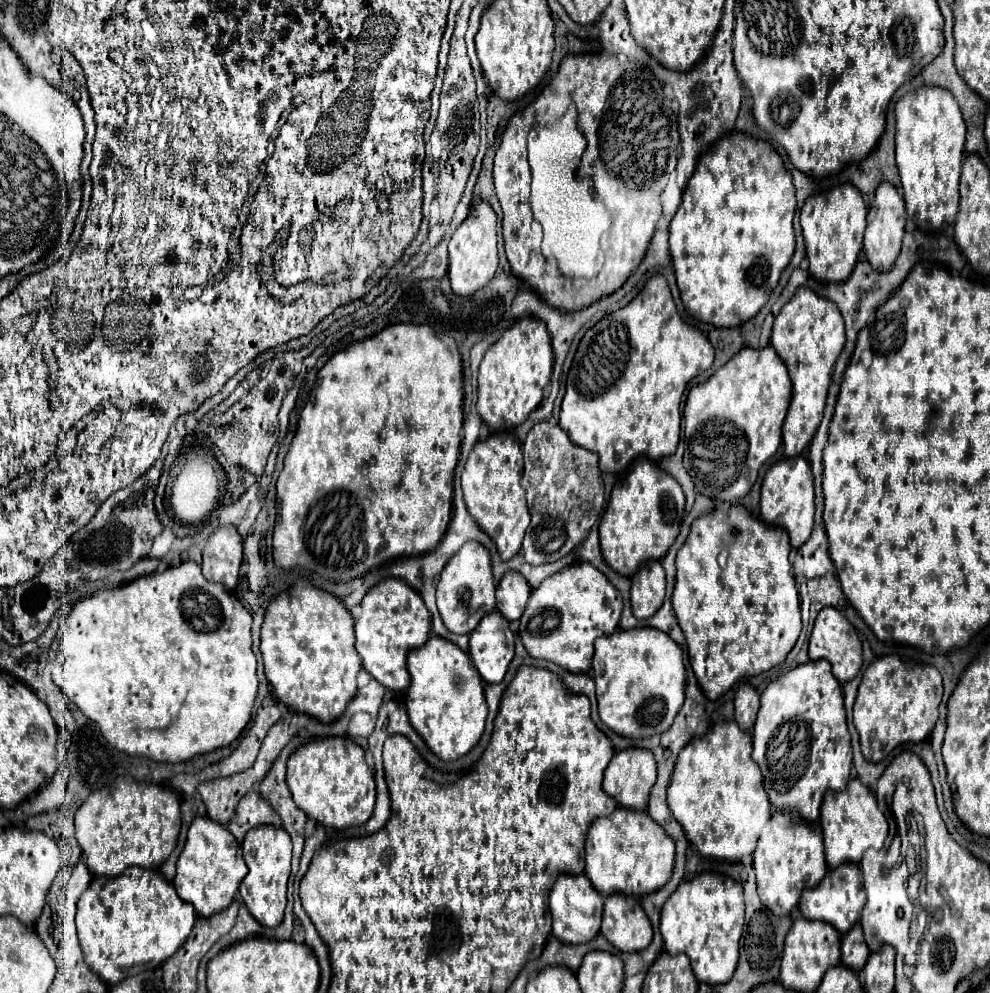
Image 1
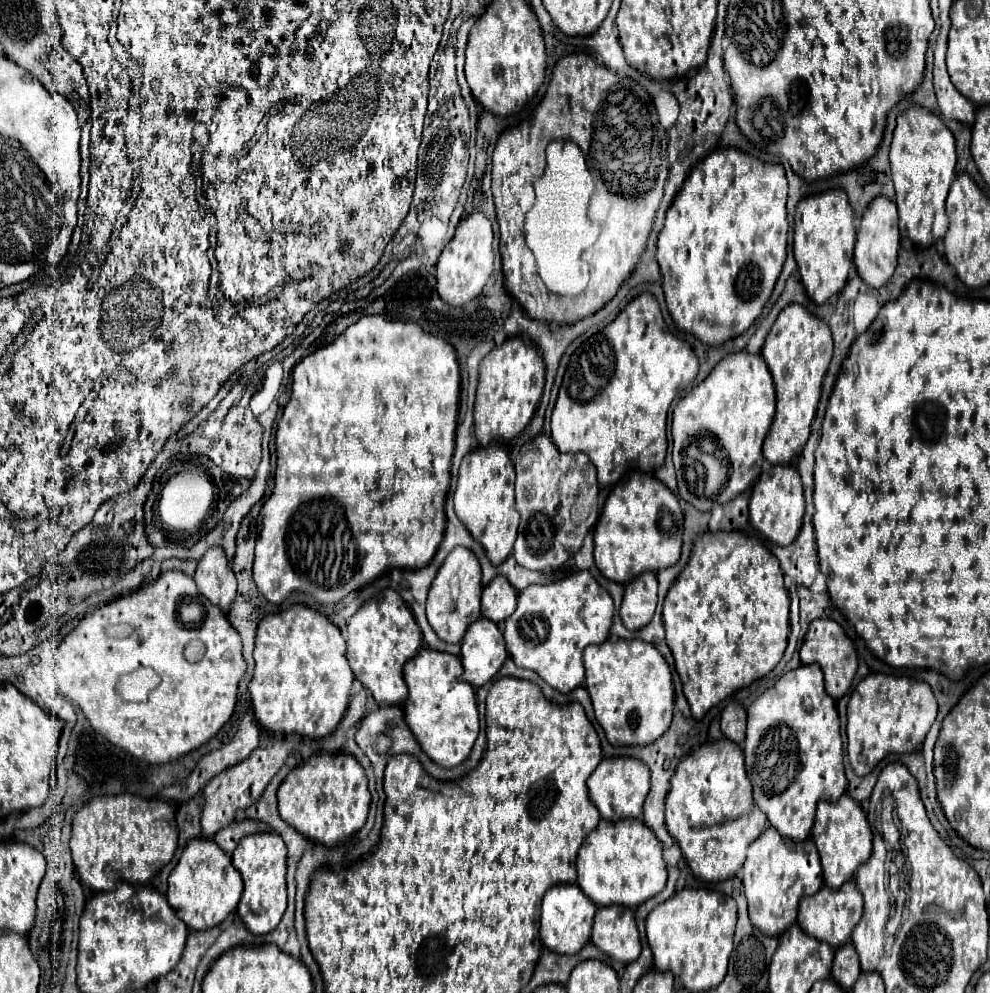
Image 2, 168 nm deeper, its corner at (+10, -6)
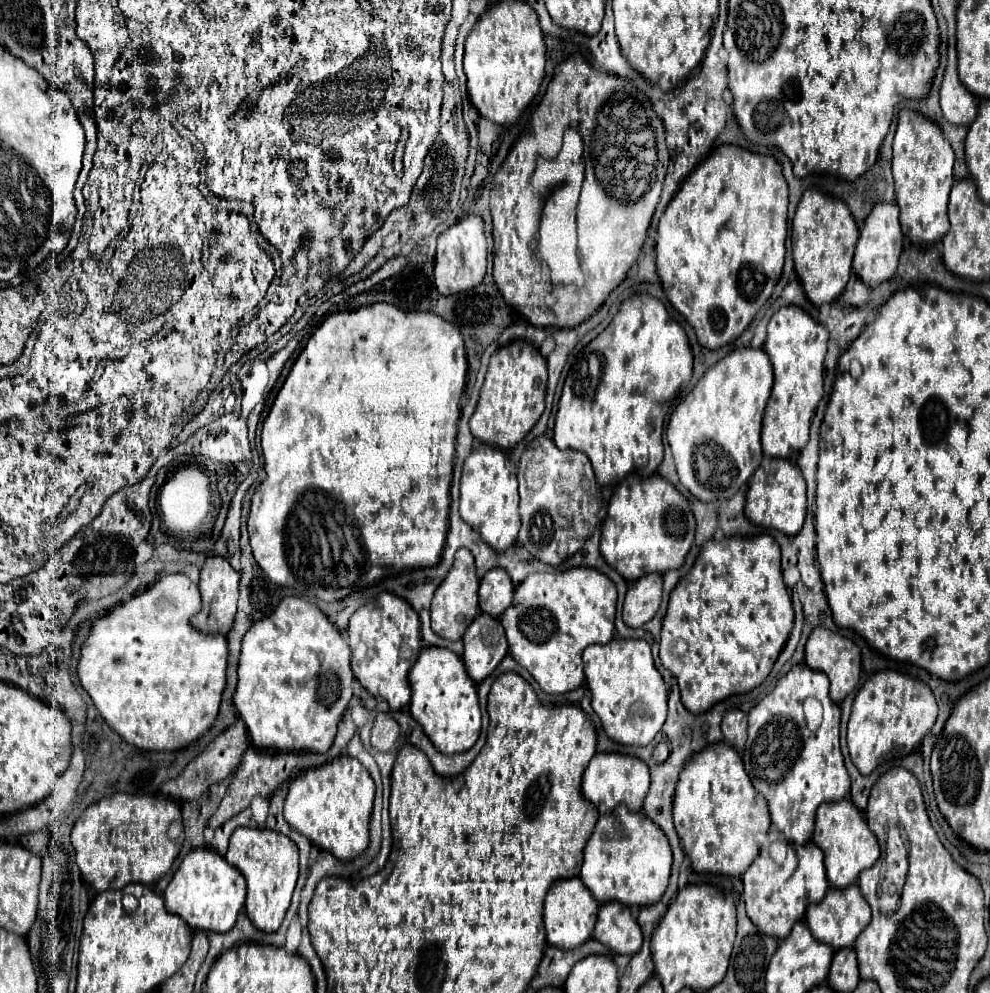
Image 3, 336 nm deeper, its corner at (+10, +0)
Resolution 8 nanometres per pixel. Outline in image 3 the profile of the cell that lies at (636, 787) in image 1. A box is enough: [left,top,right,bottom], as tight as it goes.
[582,753,650,813]

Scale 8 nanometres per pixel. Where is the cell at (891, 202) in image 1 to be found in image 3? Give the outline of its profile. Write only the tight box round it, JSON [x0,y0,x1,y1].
[852,203,902,287]

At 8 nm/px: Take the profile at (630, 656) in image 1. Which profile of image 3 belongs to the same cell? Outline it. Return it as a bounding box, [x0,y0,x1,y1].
[584,639,668,745]

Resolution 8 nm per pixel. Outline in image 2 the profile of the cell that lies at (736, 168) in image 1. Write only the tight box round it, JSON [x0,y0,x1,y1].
[656,147,788,345]

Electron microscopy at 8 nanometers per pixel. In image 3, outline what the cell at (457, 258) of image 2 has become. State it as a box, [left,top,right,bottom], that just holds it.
[434,215,486,295]

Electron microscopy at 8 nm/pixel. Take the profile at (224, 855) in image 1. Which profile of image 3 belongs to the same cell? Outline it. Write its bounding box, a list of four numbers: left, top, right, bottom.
[164,849,246,931]

